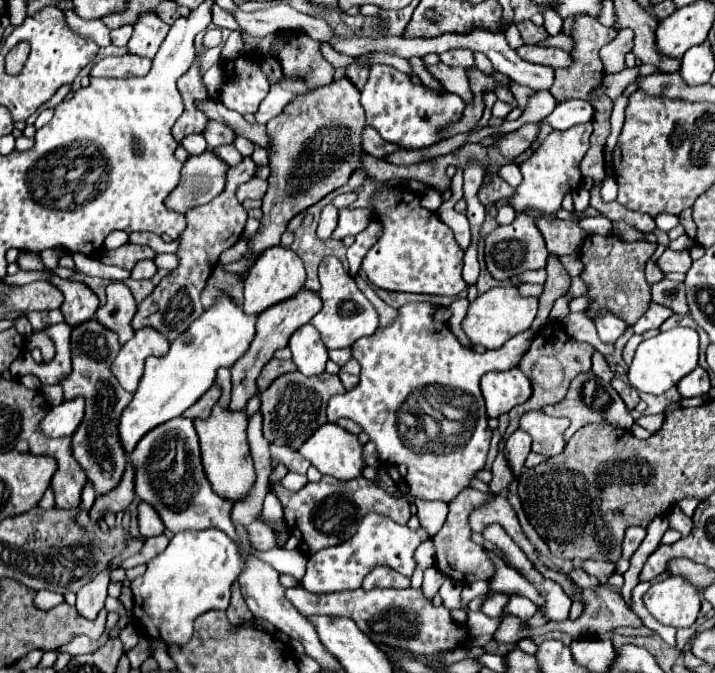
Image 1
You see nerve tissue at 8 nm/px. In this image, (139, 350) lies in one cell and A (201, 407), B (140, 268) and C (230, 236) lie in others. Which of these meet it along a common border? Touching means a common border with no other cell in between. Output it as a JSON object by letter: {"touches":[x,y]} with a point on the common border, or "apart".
{"A":"apart","B":"apart","C":{"touches":[157,330]}}

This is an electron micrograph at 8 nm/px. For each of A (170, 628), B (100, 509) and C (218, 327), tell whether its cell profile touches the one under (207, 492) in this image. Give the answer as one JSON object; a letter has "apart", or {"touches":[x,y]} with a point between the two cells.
{"A":{"touches":[215,528]},"B":{"touches":[133,477]},"C":{"touches":[153,428]}}

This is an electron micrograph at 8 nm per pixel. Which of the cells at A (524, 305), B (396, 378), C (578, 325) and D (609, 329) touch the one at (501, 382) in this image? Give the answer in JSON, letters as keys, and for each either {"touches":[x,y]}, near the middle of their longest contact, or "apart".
{"A":"apart","B":{"touches":[481,391]},"C":"apart","D":"apart"}

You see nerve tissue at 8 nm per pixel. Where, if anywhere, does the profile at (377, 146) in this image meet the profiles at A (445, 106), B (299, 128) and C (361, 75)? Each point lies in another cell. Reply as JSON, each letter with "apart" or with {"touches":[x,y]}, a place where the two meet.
{"A":{"touches":[382,137]},"B":{"touches":[361,140]},"C":"apart"}

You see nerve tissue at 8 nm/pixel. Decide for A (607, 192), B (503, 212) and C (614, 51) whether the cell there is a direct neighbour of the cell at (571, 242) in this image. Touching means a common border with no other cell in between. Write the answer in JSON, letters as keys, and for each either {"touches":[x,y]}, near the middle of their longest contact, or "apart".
{"A":"apart","B":"apart","C":"apart"}

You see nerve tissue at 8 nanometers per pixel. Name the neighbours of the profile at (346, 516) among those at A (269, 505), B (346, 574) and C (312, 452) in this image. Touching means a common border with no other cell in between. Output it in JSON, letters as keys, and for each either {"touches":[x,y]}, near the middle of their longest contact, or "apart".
{"A":{"touches":[281,504]},"B":{"touches":[358,526]},"C":{"touches":[341,479]}}

